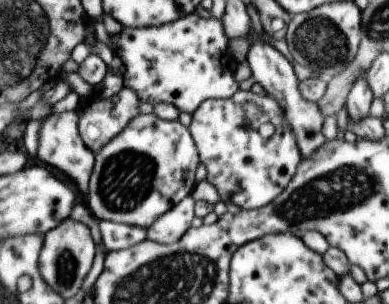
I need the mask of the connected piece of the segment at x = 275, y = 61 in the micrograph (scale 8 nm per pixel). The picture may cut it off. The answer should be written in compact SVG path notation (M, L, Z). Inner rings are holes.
M247 35L248 40L251 42L250 47L246 53L245 60L247 61L250 67L250 75L253 76L253 79L263 89L263 93L267 96L271 96L279 105L282 107L282 112L285 118L285 121L288 122L291 133L295 138L295 143L297 144L298 152L300 153L300 159L304 160L308 158L324 141L323 135L321 134L321 124L323 122L322 113L318 108L316 102L308 102L306 99L302 98L300 91L298 90L297 84L298 80L295 77L293 68L287 59L275 50L271 45L263 43L262 40L250 40L249 35Z

